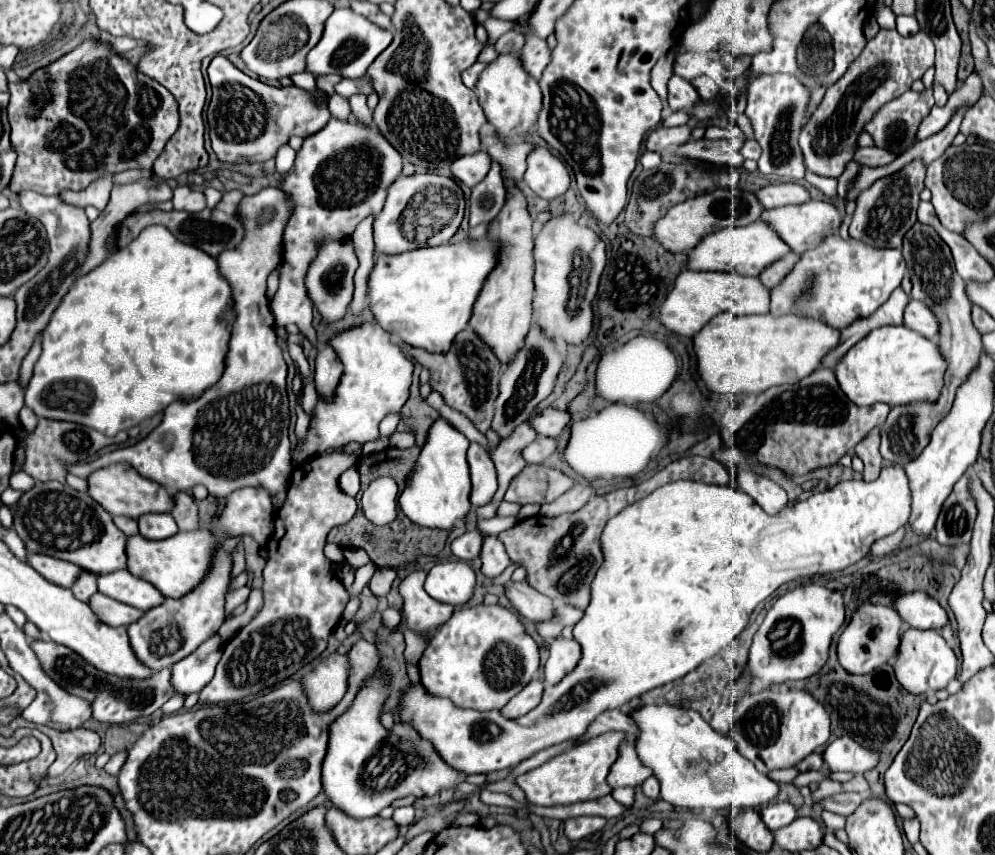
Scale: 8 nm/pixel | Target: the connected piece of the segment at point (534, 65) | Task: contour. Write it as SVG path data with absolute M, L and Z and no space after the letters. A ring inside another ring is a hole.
M520 20L518 28L526 36L526 44L520 50L518 58L520 58L522 66L524 66L524 70L538 80L542 76L542 70L550 62L550 50L546 46L546 40L538 38L536 34L532 34L532 28L528 26L528 20Z

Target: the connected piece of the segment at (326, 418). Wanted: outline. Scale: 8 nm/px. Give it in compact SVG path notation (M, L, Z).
M364 322L360 326L348 328L330 338L328 344L336 348L336 354L344 366L344 376L332 404L324 404L322 398L318 400L306 440L292 454L292 460L296 464L320 456L328 450L342 448L348 442L362 444L380 438L380 420L388 412L400 412L400 408L408 400L414 362L404 354L400 344L392 342L392 336L386 330L380 330L380 326L376 326L376 322Z

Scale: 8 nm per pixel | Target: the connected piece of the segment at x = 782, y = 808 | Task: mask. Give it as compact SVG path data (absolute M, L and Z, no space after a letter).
M774 802L760 810L762 822L768 826L768 830L778 830L780 826L788 826L796 818L796 810L788 802Z

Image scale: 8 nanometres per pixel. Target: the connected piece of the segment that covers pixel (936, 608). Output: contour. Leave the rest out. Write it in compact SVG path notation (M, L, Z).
M910 592L896 600L896 610L906 626L918 630L942 630L948 624L946 610L924 592Z

